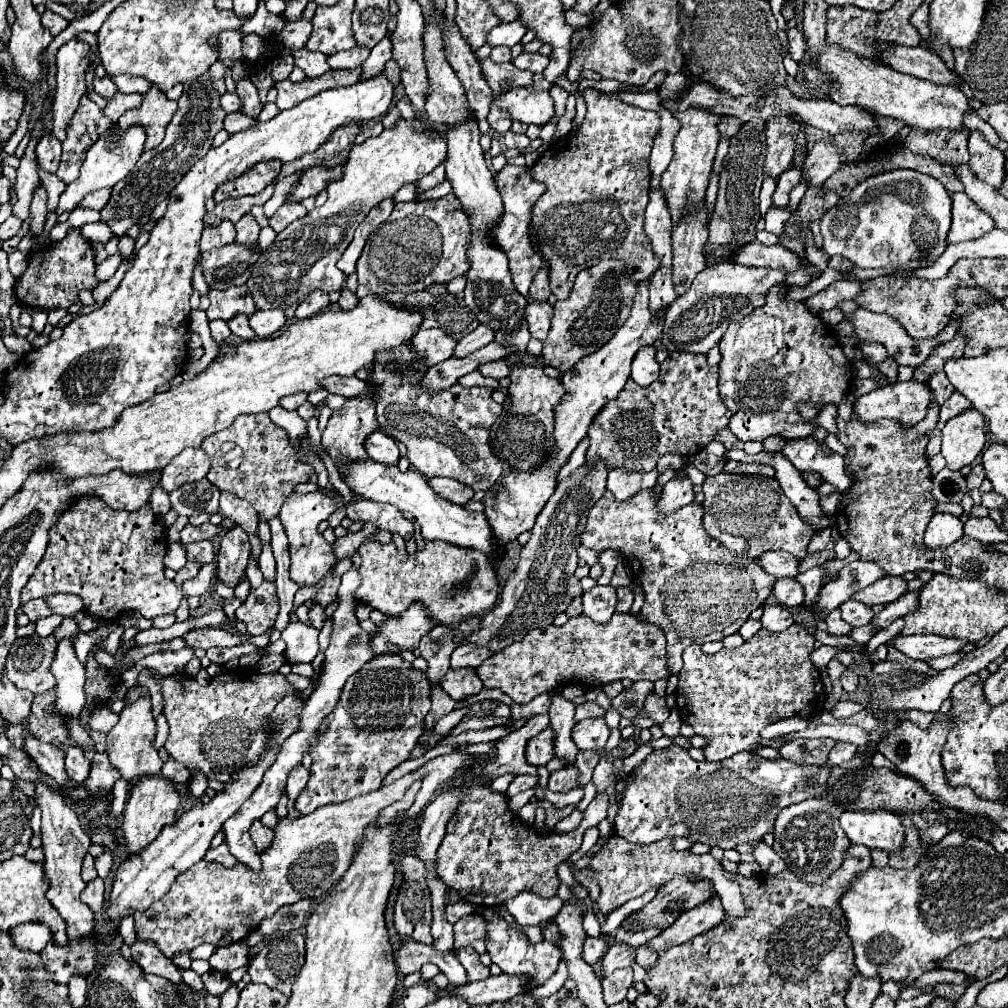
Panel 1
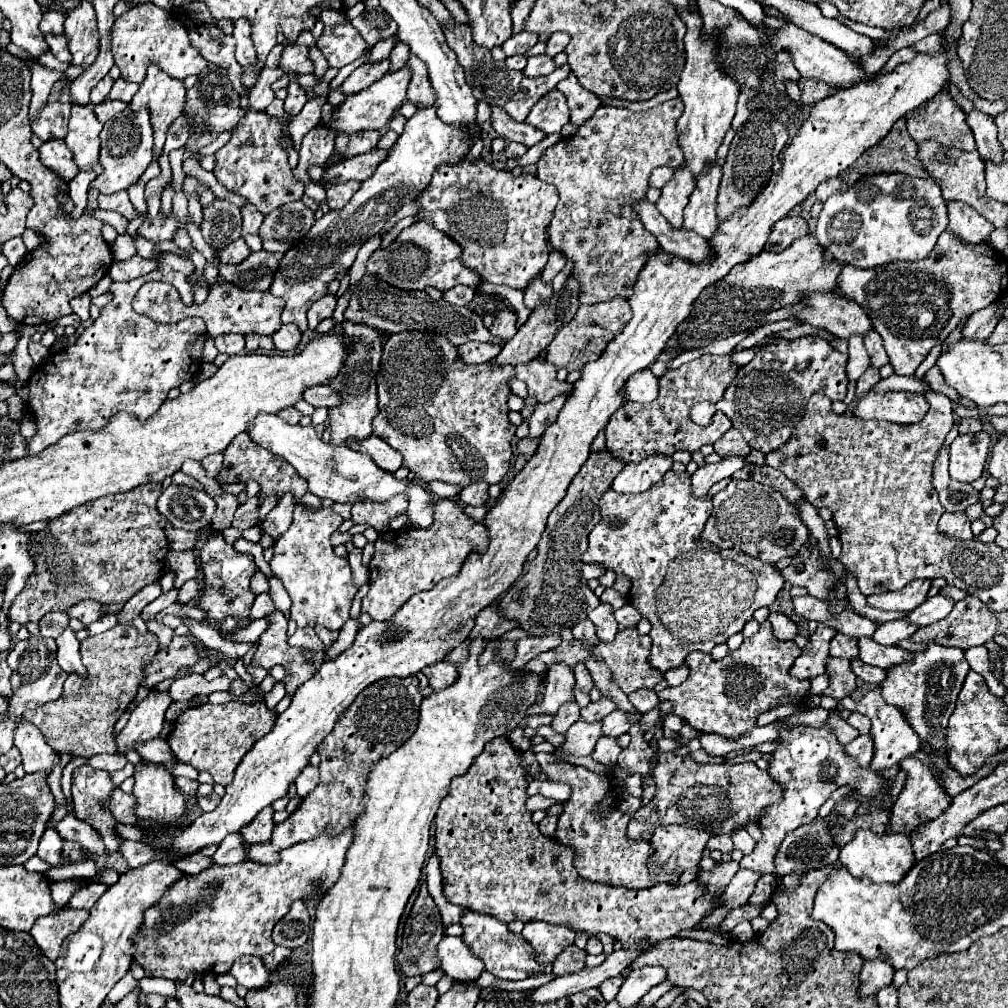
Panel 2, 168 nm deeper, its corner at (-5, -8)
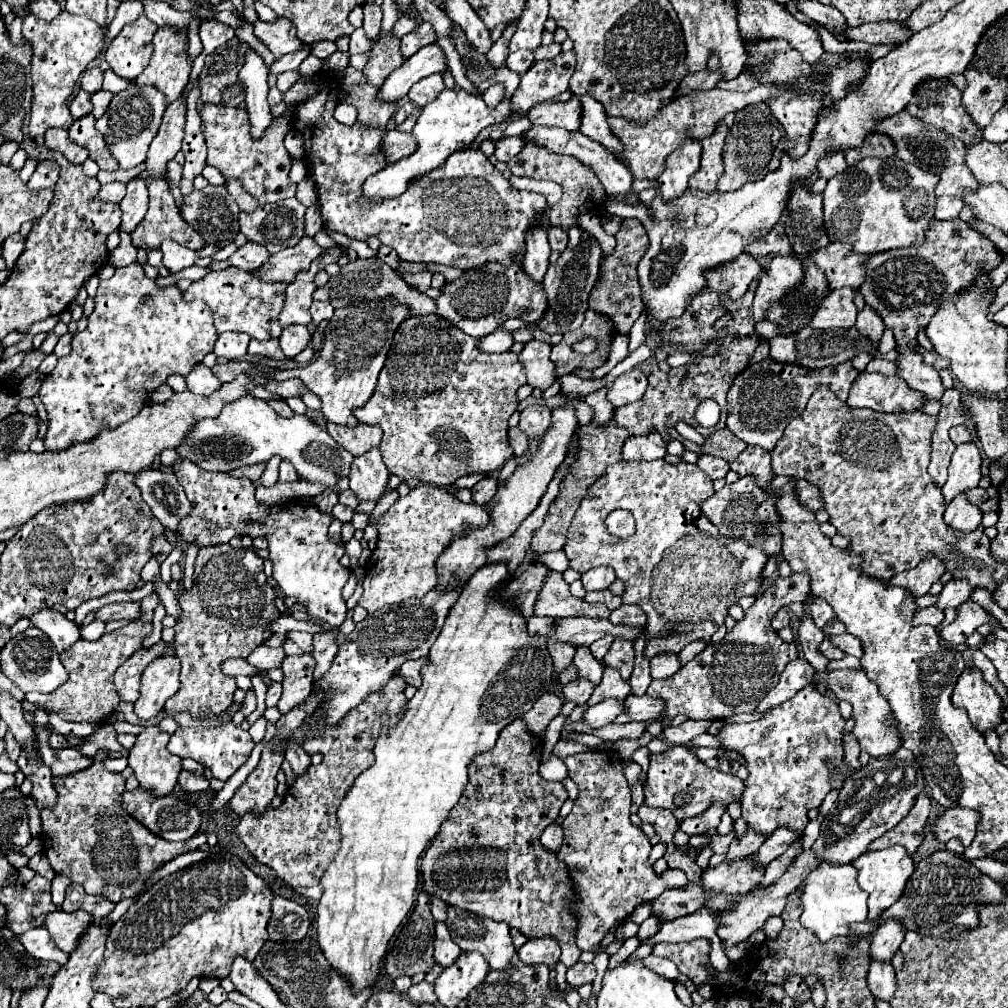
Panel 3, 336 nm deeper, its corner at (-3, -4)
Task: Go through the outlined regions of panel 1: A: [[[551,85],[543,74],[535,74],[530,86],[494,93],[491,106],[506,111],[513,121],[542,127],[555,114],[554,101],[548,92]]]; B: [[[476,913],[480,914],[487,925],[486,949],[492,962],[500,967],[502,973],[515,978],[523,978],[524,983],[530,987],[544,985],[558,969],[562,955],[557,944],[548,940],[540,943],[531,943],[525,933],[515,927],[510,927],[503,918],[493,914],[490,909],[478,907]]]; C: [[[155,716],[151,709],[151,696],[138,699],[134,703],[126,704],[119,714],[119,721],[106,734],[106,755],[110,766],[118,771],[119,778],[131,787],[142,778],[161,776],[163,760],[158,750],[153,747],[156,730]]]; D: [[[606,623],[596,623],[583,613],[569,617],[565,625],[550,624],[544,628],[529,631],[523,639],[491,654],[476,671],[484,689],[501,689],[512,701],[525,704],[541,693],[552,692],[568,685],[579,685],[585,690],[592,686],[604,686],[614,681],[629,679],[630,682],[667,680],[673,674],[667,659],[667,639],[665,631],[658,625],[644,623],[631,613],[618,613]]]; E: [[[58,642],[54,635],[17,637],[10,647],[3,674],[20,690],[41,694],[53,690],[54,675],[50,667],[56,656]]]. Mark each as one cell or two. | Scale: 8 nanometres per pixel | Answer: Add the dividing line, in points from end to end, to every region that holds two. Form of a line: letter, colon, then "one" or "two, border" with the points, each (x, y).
A: one
B: one
C: one
D: one
E: one

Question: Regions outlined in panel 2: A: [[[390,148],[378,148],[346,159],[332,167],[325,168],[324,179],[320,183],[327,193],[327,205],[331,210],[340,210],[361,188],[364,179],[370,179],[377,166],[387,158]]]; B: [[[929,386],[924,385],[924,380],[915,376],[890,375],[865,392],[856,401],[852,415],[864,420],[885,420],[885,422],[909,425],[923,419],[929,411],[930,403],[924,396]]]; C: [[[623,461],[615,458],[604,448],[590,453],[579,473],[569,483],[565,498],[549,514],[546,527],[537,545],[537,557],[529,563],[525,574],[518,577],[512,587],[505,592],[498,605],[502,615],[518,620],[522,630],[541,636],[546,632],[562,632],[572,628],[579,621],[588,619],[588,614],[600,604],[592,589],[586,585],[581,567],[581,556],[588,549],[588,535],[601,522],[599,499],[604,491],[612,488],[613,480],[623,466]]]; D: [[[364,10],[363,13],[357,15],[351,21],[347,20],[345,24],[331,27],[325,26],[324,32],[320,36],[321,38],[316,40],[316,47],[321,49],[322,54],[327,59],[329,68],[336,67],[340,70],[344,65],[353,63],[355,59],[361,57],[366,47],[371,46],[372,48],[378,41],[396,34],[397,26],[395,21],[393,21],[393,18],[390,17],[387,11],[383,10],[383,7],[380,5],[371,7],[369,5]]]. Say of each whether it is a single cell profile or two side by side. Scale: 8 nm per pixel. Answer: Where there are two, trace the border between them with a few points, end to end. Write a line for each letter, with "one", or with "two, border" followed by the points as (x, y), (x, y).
A: two, border (361, 182), (348, 180), (344, 182), (326, 182), (323, 185)
B: two, border (872, 390), (874, 389), (877, 392), (908, 390), (923, 395)
C: one
D: two, border (350, 21), (350, 24), (366, 42), (367, 46)

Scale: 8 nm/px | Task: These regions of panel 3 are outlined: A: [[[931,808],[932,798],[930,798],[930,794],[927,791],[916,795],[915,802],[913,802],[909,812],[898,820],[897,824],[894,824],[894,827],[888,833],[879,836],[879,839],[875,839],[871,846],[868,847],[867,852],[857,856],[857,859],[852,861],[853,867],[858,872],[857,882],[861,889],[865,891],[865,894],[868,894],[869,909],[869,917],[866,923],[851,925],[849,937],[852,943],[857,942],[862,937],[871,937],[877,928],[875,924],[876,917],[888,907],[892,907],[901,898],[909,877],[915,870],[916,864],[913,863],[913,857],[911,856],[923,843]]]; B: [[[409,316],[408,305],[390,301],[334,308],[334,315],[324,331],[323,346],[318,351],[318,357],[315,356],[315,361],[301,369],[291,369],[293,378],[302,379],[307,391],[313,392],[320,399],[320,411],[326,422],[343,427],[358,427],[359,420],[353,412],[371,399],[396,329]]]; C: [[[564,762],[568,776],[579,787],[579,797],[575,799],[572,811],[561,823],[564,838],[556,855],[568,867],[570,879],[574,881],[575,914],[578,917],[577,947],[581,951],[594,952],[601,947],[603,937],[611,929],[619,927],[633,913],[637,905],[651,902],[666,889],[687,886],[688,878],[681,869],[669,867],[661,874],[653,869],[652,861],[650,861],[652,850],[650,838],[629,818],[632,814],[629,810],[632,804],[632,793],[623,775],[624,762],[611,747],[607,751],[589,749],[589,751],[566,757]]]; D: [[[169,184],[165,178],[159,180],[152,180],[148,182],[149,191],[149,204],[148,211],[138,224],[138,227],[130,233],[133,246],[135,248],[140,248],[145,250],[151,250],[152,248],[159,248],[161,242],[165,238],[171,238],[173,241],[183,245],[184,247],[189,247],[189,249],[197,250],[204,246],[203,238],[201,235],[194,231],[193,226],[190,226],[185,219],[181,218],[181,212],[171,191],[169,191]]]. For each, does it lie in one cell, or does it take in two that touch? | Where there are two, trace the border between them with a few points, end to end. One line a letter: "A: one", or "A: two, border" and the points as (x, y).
A: two, border (868, 850), (884, 848), (895, 843), (900, 844), (911, 855)
B: one
C: one
D: one

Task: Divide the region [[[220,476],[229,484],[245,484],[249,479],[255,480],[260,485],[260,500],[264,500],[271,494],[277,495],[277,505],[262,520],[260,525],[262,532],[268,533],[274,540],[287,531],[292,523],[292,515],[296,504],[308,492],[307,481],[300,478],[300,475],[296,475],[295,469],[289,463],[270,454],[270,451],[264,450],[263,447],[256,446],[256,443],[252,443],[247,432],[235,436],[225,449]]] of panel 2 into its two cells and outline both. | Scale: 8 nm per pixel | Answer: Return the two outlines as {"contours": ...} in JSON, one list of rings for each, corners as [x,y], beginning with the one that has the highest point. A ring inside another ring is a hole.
{"contours":[[[[247,432],[235,436],[225,449],[220,476],[229,484],[245,484],[249,479],[255,480],[260,485],[260,500],[264,500],[265,497],[271,494],[277,495],[278,498],[285,493],[291,492],[294,495],[295,502],[298,503],[302,496],[308,492],[307,481],[300,478],[300,475],[296,475],[295,469],[289,463],[270,454],[270,451],[264,450],[263,447],[256,446],[256,443],[252,443]]],[[[291,492],[278,497],[277,505],[261,522],[262,532],[271,535],[274,540],[285,533],[292,523],[292,515],[296,504],[297,502],[295,502],[294,495]]]]}

